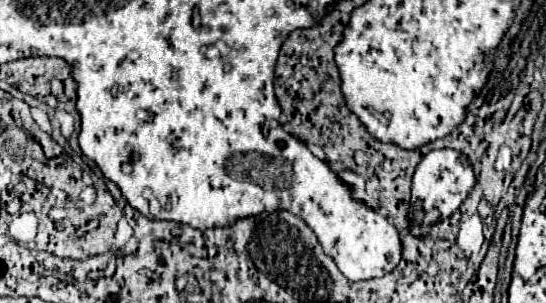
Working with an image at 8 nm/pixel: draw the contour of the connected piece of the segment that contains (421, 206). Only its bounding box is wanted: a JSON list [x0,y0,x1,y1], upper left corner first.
[409,149,477,239]

